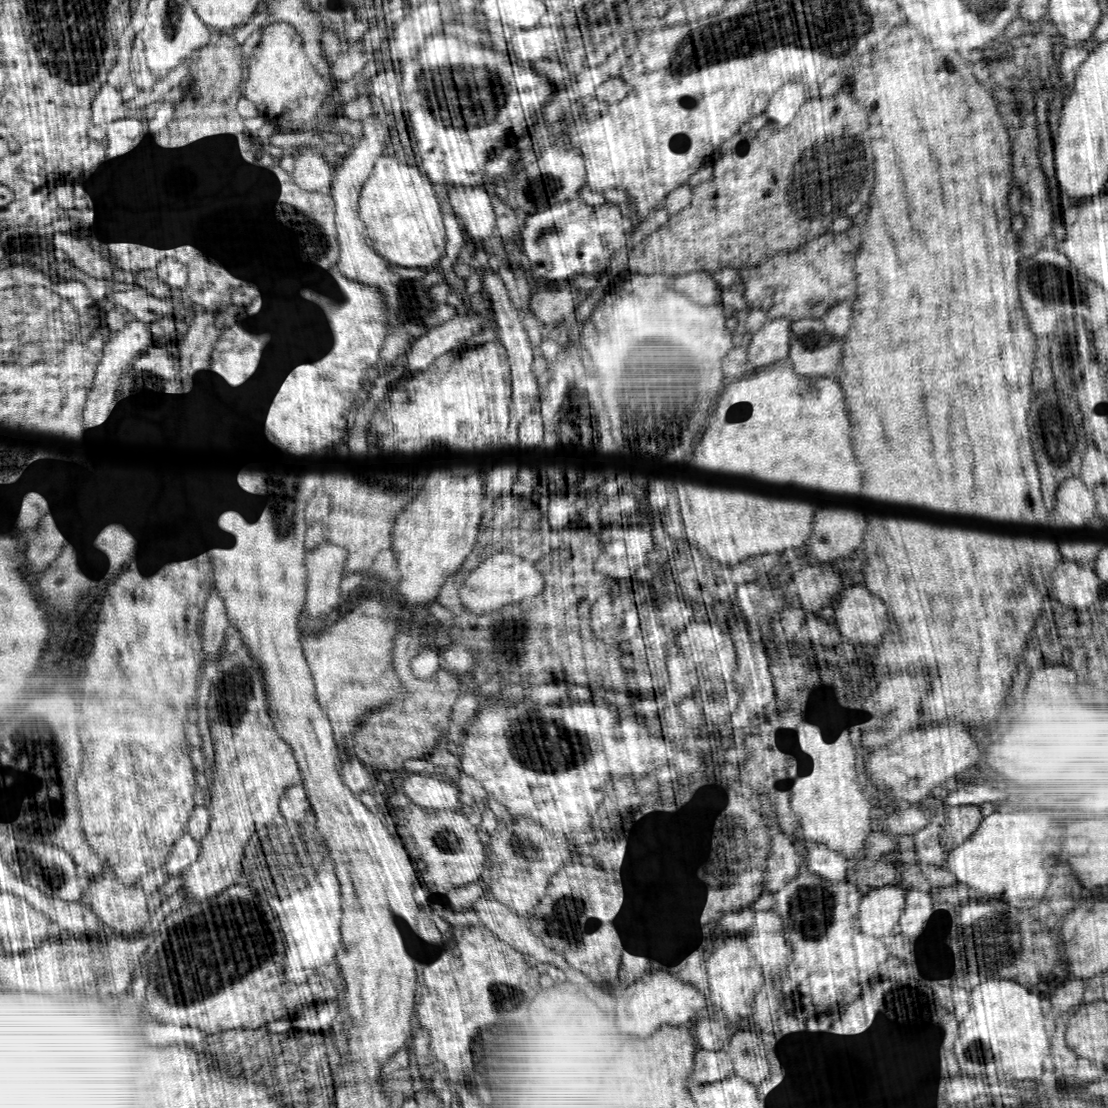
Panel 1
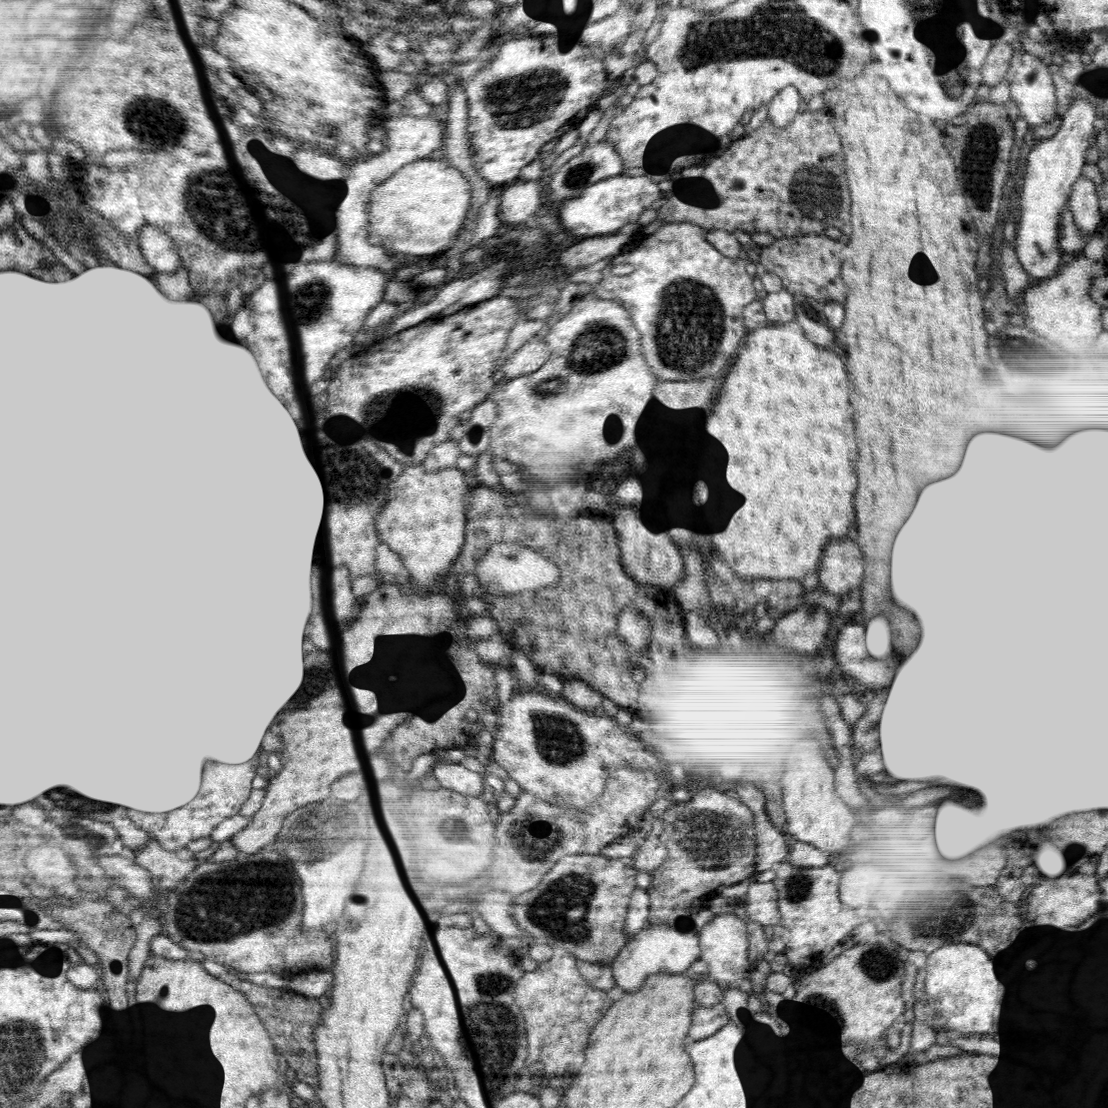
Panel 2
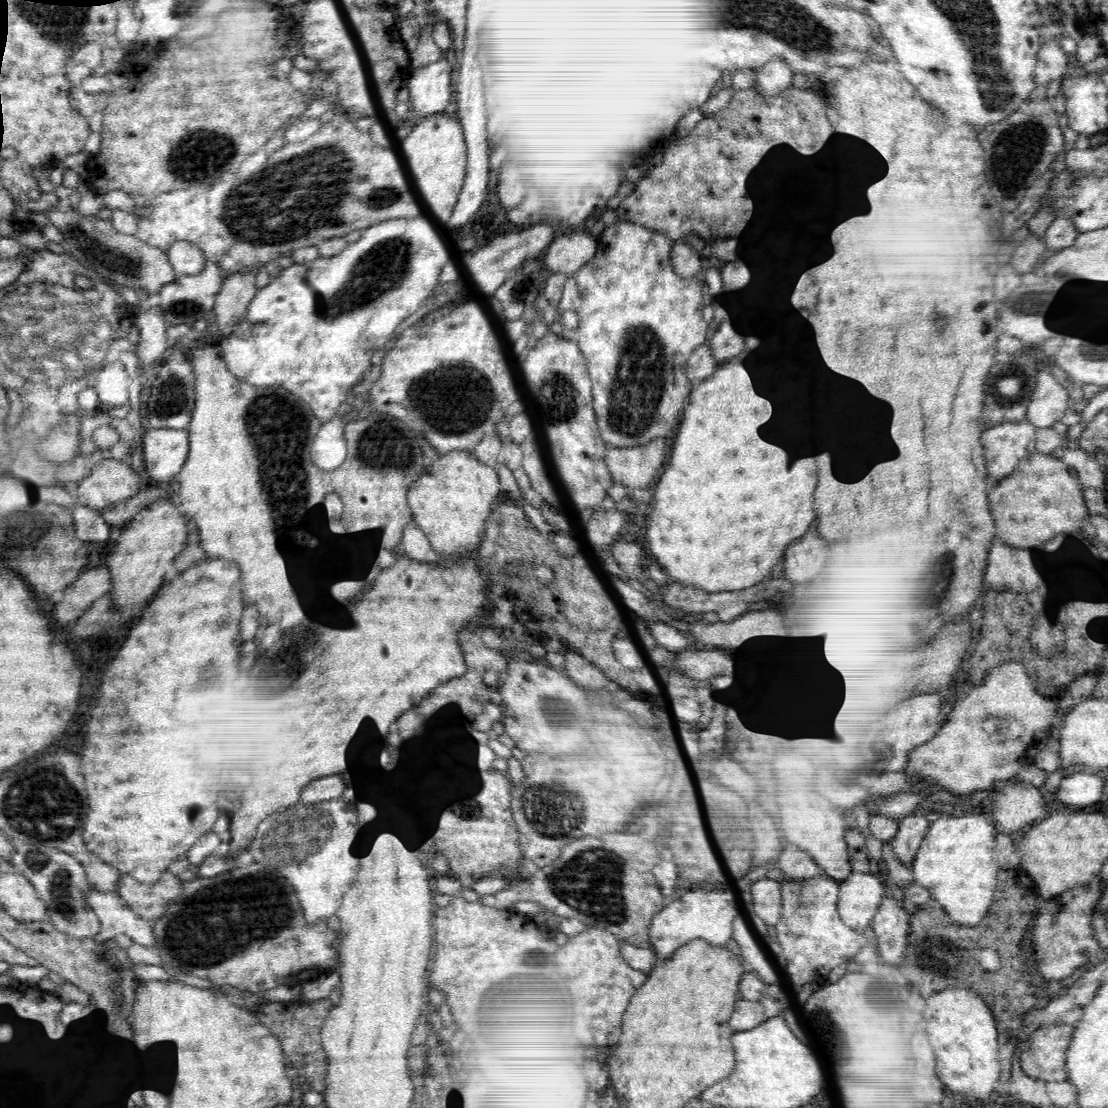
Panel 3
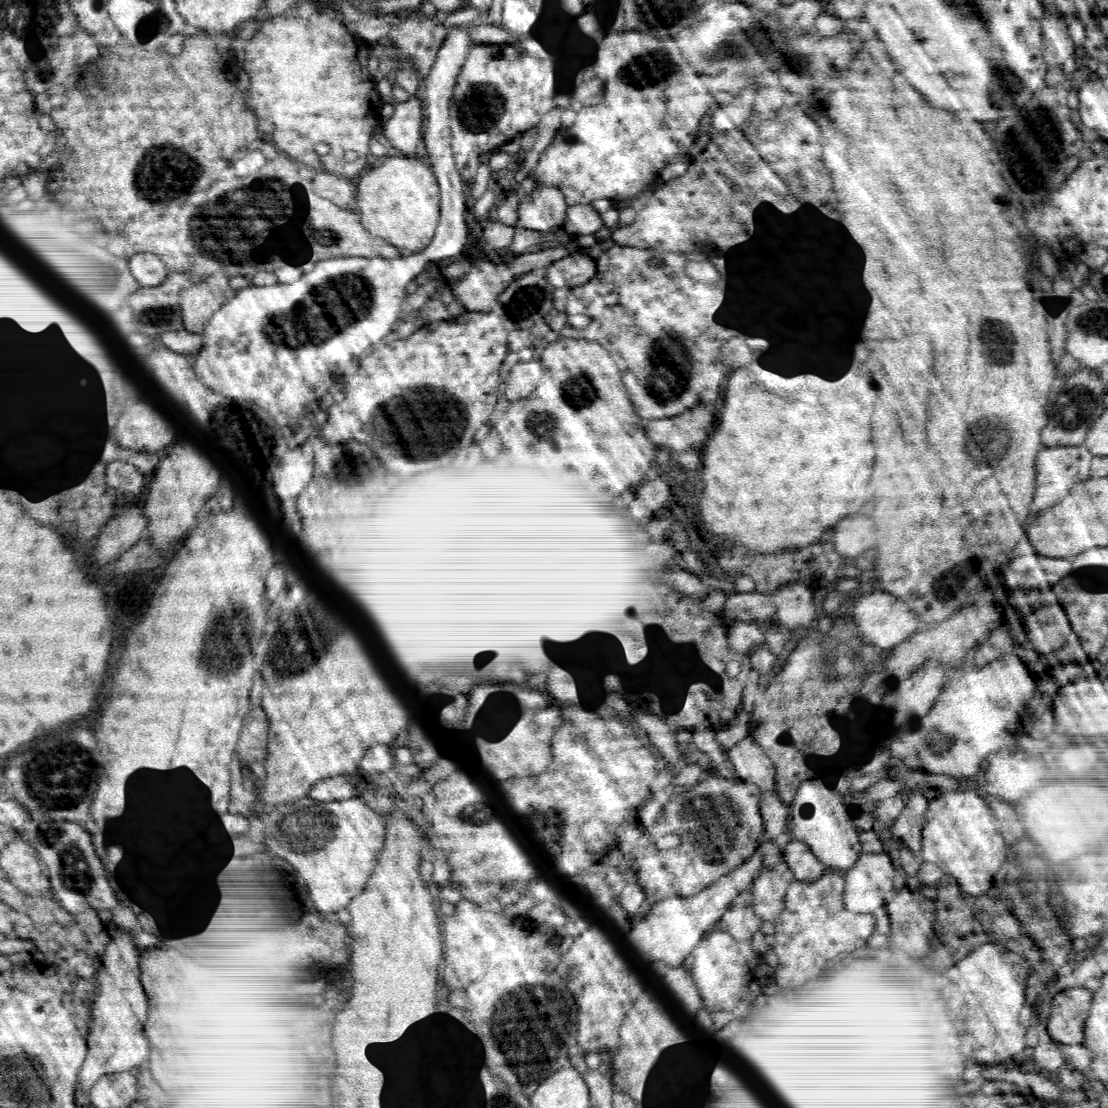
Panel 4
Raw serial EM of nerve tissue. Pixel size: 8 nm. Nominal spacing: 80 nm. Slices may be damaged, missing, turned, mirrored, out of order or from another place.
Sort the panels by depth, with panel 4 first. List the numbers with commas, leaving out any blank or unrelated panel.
4, 3, 2, 1

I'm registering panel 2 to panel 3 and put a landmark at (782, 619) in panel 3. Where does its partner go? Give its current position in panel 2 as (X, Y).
(822, 623)

